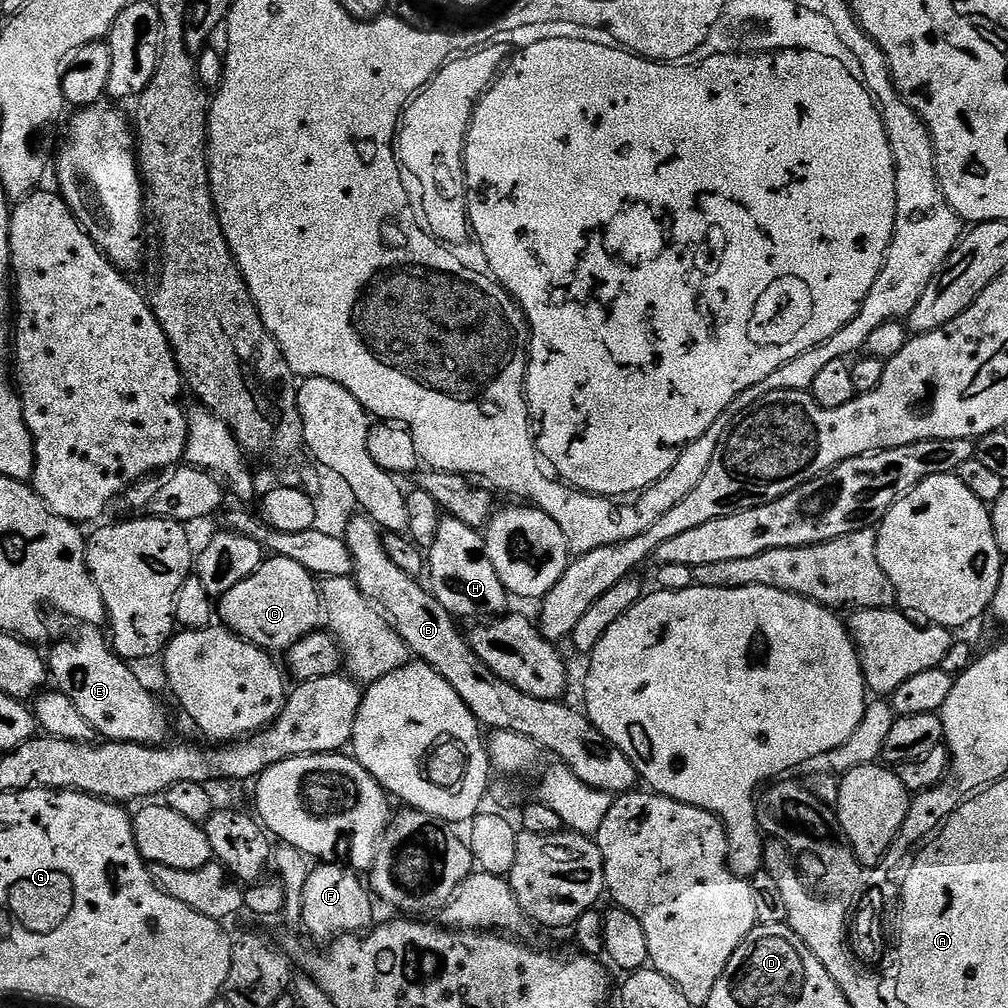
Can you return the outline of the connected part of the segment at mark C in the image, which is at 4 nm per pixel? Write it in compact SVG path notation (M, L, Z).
M269 555L250 578L238 582L234 590L219 597L218 616L224 619L221 620L223 627L272 654L287 653L302 638L321 631L326 620L317 577L298 562L276 555Z

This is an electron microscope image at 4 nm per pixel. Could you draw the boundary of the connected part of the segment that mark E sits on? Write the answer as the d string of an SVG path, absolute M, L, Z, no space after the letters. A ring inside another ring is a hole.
M84 626L79 629L81 632L77 636L72 636L69 640L60 640L56 644L56 649L52 652L52 657L47 657L46 663L50 669L51 679L56 680L55 687L74 706L78 706L78 714L90 722L92 729L97 732L105 741L119 742L122 744L150 744L160 746L165 743L168 736L168 712L148 693L148 688L136 677L136 672L131 663L121 660L116 655L111 643L100 633L101 629L96 626Z

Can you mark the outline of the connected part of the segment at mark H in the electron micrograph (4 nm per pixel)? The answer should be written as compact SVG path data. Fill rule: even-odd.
M445 515L441 519L438 538L434 538L431 548L427 549L426 580L433 598L461 621L496 618L509 611L510 594L502 586L498 570L494 570L494 562L490 562L483 535L453 516Z

